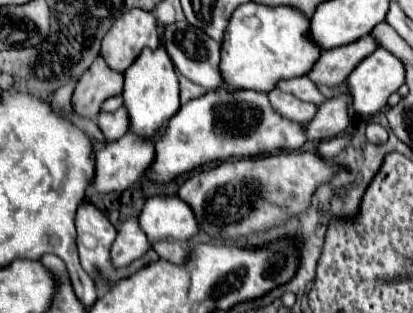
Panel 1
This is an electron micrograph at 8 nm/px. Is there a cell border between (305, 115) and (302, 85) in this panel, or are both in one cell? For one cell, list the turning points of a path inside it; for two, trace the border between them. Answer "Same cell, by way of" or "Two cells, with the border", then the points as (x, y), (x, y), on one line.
Two cells, with the border (276, 88), (279, 91), (295, 95), (301, 101), (320, 105)

